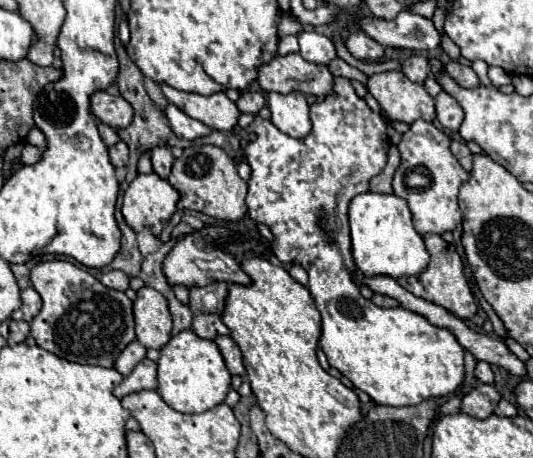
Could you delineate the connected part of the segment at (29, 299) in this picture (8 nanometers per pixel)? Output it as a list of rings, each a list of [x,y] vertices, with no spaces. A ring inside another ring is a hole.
[[[32,286],[22,290],[22,308],[20,310],[24,314],[24,320],[32,322],[32,318],[40,312],[40,308],[42,308],[42,300],[40,300],[38,292]]]

